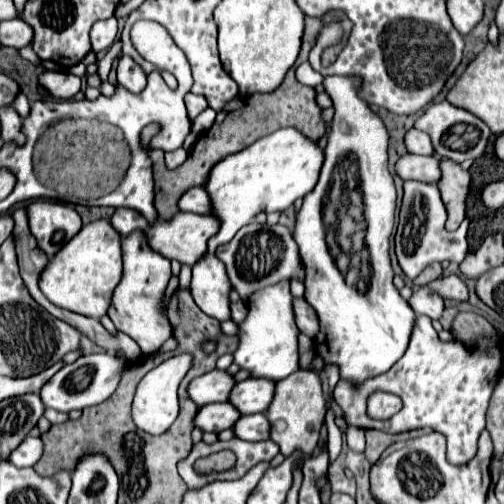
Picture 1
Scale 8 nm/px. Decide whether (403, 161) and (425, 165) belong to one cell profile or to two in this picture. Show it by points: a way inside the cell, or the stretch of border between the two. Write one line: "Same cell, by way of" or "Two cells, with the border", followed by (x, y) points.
Same cell, by way of (414, 162)

